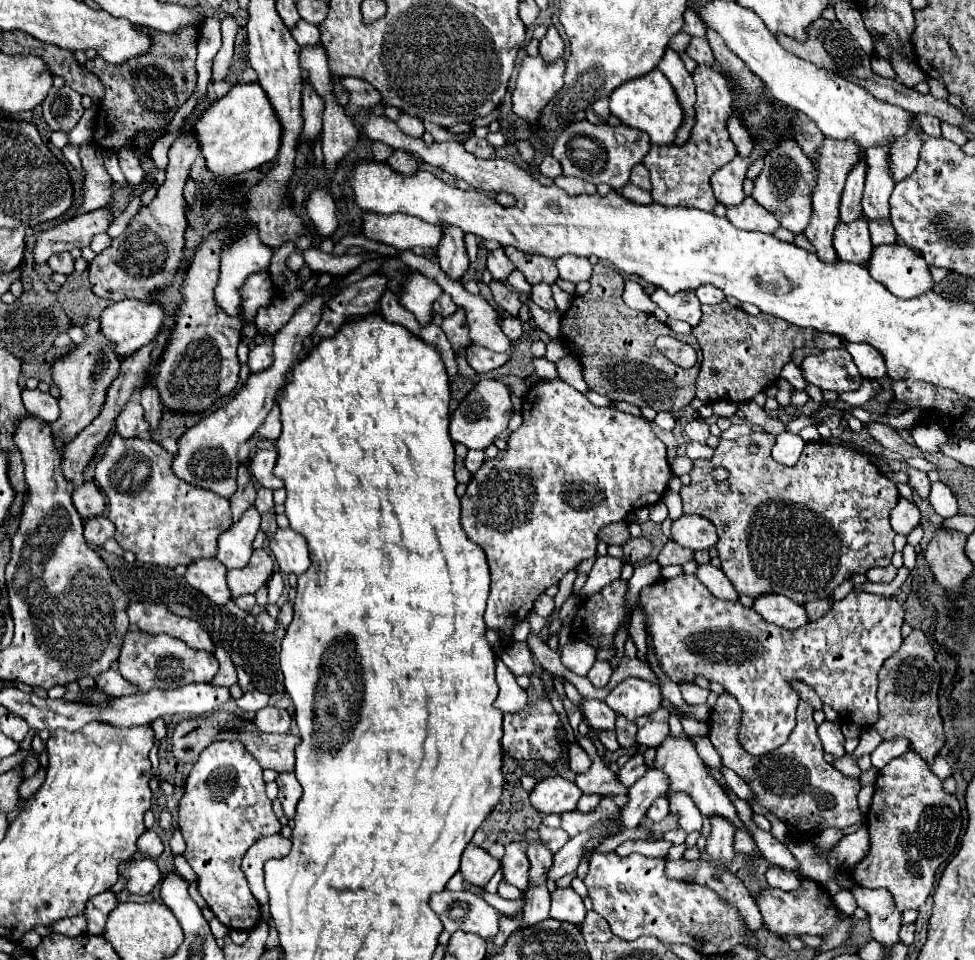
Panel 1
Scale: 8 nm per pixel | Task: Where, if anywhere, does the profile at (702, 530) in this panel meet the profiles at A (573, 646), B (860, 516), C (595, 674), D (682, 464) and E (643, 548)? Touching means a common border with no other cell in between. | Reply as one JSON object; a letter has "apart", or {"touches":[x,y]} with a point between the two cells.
{"A":"apart","B":{"touches":[709,520]},"C":"apart","D":"apart","E":"apart"}

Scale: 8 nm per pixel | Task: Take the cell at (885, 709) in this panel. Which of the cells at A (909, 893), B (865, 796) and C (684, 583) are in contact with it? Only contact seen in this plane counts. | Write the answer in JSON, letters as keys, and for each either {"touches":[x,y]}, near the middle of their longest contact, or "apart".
{"A":{"touches":[919,755]},"B":"apart","C":{"touches":[877,681]}}

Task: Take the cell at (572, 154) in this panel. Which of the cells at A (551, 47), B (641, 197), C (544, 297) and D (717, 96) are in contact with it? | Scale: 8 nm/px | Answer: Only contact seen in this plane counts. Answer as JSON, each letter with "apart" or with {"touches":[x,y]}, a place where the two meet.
{"A":"apart","B":{"touches":[624,186]},"C":"apart","D":{"touches":[647,153]}}

